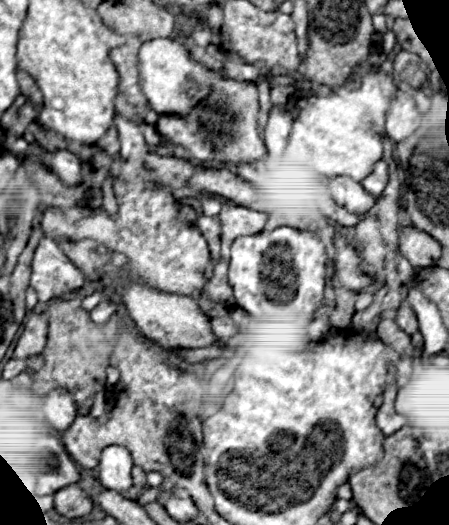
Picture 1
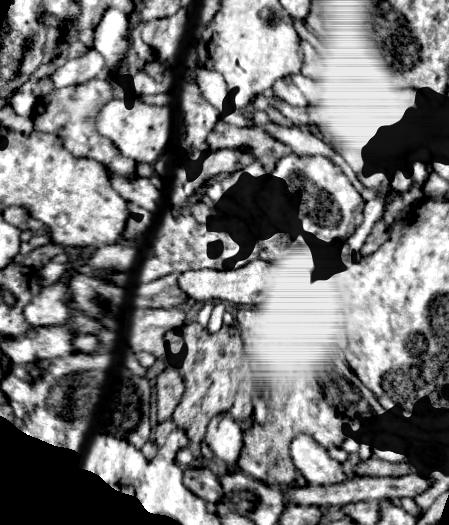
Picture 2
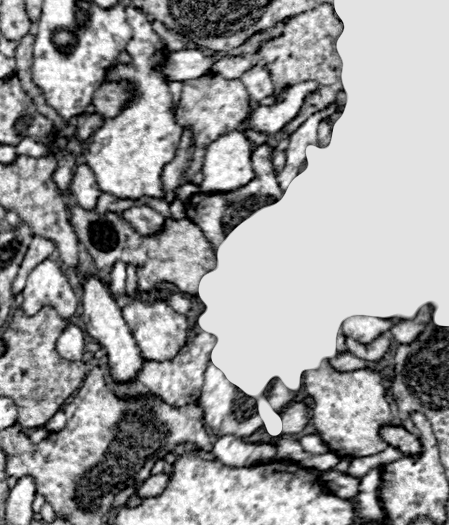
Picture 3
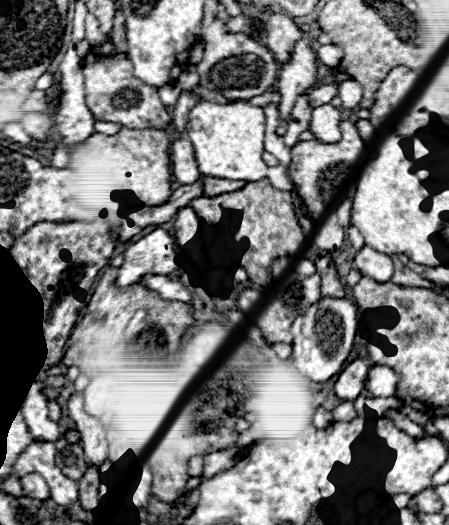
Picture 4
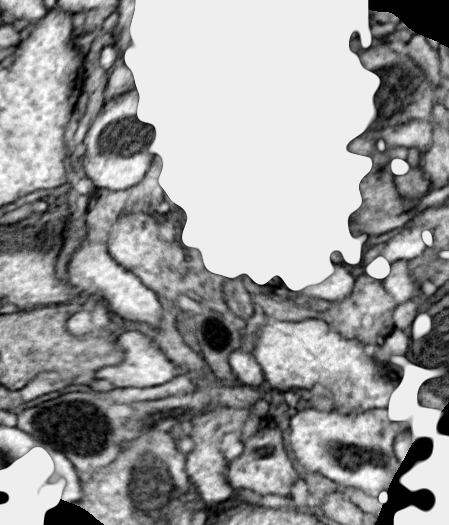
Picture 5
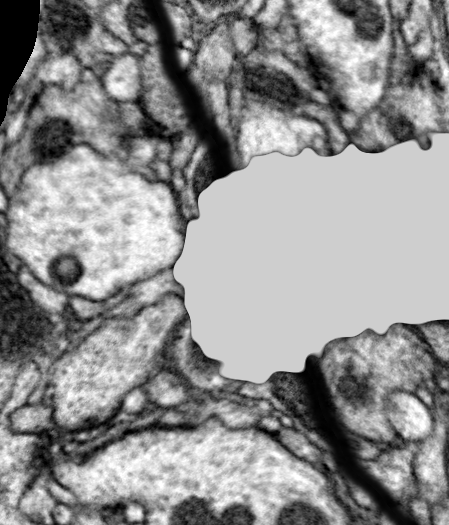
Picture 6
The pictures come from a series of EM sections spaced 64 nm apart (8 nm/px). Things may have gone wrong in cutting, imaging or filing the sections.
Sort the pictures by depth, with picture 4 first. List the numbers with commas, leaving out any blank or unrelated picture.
4, 6, 3, 5, 2, 1

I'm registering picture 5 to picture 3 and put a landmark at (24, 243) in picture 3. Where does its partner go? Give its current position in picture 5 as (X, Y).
(171, 404)

